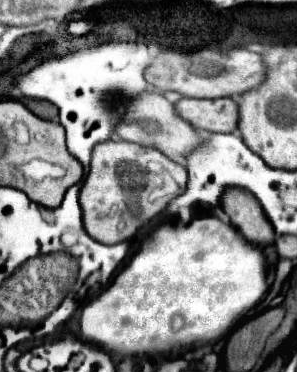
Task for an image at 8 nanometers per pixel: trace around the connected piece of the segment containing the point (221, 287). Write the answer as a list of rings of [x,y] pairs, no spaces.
[[[202,216],[202,218],[194,218],[190,224],[160,224],[158,228],[154,228],[142,242],[136,254],[132,254],[132,258],[128,260],[128,266],[122,266],[122,272],[116,274],[114,282],[110,282],[108,288],[104,288],[98,296],[94,296],[82,310],[82,318],[80,318],[80,336],[82,340],[96,344],[108,352],[116,352],[120,356],[136,356],[136,354],[164,354],[170,352],[174,348],[180,346],[192,346],[196,342],[202,344],[214,344],[216,340],[220,340],[250,308],[254,308],[262,296],[268,290],[268,258],[264,254],[264,250],[258,250],[258,246],[250,246],[250,242],[246,242],[246,238],[242,238],[238,234],[238,230],[234,230],[232,224],[222,222],[218,216]]]

